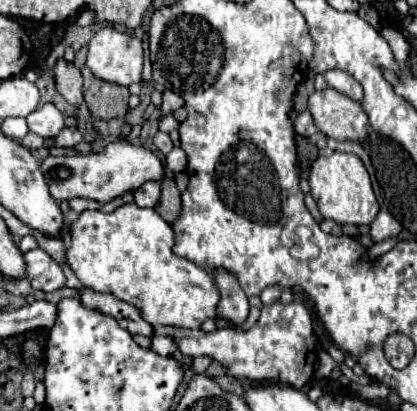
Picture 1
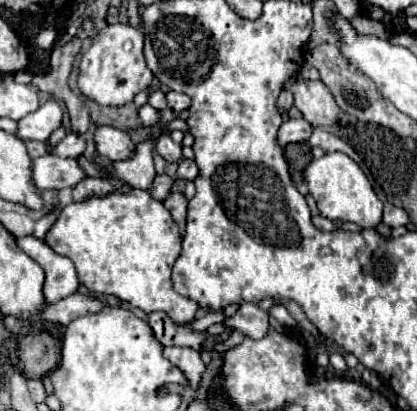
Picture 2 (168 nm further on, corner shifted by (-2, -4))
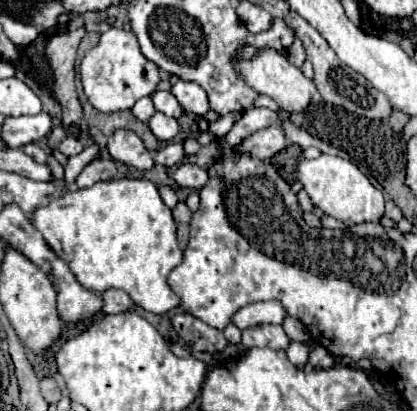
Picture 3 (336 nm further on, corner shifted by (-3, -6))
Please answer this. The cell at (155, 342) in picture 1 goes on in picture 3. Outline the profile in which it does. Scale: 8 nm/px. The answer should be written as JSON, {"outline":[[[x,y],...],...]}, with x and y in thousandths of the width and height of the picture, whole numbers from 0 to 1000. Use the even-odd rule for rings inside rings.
{"outline":[[[624,732],[576,752],[556,781],[571,800],[585,800],[595,791],[619,791],[619,786],[676,791],[681,776],[686,776],[686,752],[676,747],[671,732]]]}

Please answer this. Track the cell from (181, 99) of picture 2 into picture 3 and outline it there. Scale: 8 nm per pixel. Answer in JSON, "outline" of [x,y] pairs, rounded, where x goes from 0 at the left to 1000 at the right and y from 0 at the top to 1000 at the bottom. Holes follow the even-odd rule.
{"outline":[[[427,197],[422,207],[412,207],[408,221],[432,260],[441,265],[441,275],[451,280],[494,280],[499,275],[499,236],[489,231],[489,217],[470,202],[451,202],[451,197]]]}

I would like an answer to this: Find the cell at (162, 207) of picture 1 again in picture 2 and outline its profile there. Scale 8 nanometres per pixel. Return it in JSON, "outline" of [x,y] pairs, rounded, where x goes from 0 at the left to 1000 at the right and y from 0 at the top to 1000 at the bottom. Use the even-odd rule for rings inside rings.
{"outline":[[[410,470],[391,494],[405,509],[410,528],[420,533],[420,543],[424,543],[434,572],[439,572],[444,567],[444,528],[448,528],[448,484],[444,484],[444,474],[439,470]]]}

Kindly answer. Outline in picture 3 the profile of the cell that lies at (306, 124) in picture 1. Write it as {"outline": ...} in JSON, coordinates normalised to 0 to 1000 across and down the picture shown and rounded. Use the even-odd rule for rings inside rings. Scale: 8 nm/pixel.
{"outline":[[[652,304],[652,309],[638,309],[633,319],[619,319],[614,328],[595,333],[580,353],[576,353],[576,367],[614,382],[614,387],[628,387],[628,392],[647,392],[667,367],[686,363],[695,353],[695,343],[686,338],[681,328],[681,314],[671,304]]]}

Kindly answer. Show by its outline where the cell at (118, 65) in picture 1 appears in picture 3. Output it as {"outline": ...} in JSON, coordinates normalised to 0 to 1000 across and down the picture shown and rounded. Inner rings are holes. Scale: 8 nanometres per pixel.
{"outline":[[[264,66],[240,85],[240,105],[197,144],[192,192],[211,246],[245,275],[317,265],[331,241],[365,231],[384,202],[379,163],[345,144],[326,85],[317,75],[297,75],[293,66]]]}

